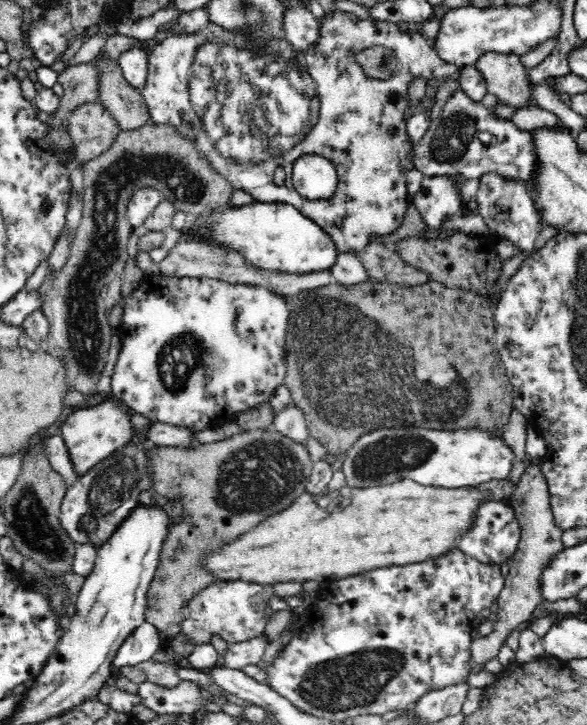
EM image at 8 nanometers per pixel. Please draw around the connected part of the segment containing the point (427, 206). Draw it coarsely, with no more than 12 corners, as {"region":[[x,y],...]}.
{"region":[[423,176],[410,198],[430,228],[460,214],[454,179]]}

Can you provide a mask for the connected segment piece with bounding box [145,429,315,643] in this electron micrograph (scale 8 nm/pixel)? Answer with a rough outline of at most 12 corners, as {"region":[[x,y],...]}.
{"region":[[280,431],[148,445],[151,488],[184,496],[145,620],[167,643],[216,581],[199,560],[306,491],[315,463]]}

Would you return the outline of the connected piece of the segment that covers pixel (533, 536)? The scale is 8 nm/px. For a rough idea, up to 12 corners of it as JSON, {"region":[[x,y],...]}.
{"region":[[539,465],[508,500],[522,525],[498,621],[470,646],[484,667],[544,601],[542,574],[567,547]]}

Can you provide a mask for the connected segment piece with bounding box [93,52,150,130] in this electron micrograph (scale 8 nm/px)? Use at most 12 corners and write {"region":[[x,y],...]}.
{"region":[[99,52],[97,101],[121,130],[150,121],[119,59]]}

